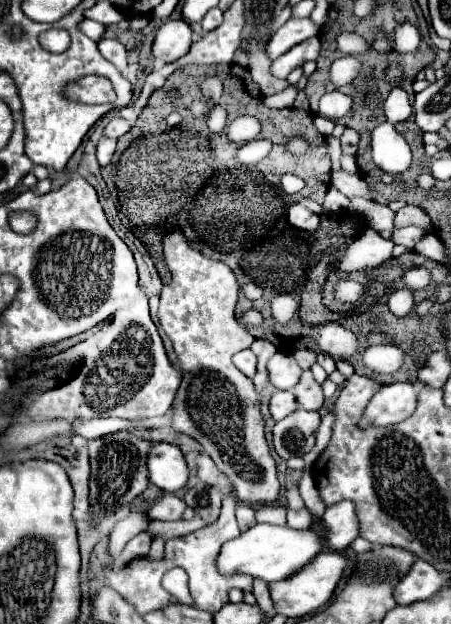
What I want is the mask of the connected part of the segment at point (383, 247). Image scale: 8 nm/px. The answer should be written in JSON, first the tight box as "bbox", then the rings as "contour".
{"bbox":[337,229,393,273],"contour":[[[367,229],[359,239],[349,243],[345,255],[337,261],[337,269],[343,273],[353,273],[361,269],[379,267],[391,259],[393,241],[383,239],[375,229]]]}

